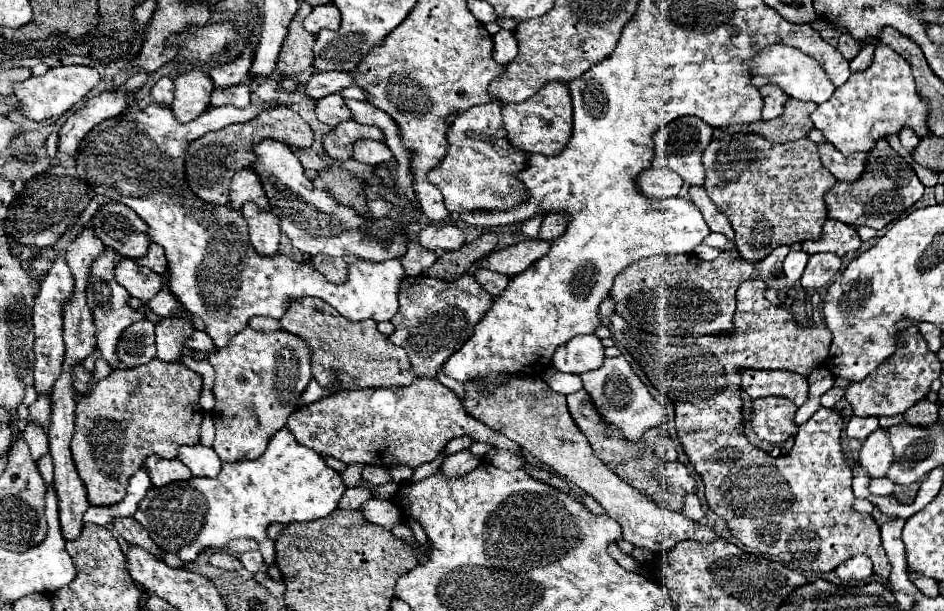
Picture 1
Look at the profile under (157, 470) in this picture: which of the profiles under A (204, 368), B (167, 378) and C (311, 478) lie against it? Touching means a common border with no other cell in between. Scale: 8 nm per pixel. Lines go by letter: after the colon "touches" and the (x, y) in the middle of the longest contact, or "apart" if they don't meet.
A: apart
B: touches (159, 457)
C: touches (173, 481)

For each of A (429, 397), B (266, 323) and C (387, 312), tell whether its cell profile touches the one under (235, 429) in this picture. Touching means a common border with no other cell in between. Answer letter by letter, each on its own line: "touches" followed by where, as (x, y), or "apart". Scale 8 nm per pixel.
A: touches (291, 414)
B: touches (262, 331)
C: touches (231, 338)

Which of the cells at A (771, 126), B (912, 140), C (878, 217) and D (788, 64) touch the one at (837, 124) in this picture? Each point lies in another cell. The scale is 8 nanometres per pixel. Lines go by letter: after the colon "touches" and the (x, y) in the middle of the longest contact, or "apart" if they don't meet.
A: touches (811, 118)
B: touches (911, 129)
C: touches (876, 143)
D: touches (829, 98)

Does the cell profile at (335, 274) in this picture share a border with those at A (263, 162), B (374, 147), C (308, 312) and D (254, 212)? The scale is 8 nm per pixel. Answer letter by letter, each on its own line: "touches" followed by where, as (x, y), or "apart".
A: touches (329, 255)
B: apart
C: apart
D: apart

